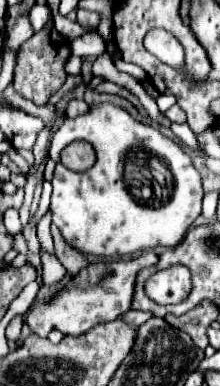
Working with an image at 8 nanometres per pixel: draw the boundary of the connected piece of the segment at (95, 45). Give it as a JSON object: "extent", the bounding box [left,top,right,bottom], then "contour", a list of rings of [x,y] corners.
{"extent":[70,33,106,57],"contour":[[[88,33],[70,41],[70,53],[78,57],[98,57],[106,51],[106,45],[98,33]]]}

